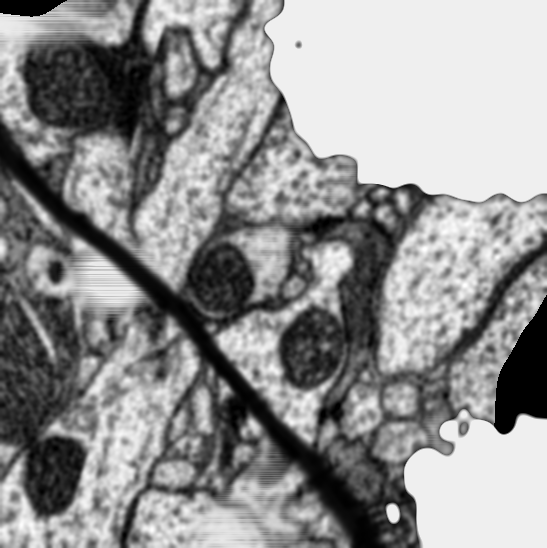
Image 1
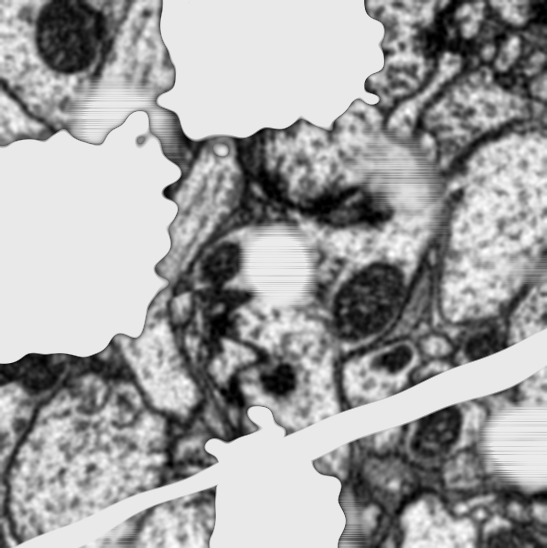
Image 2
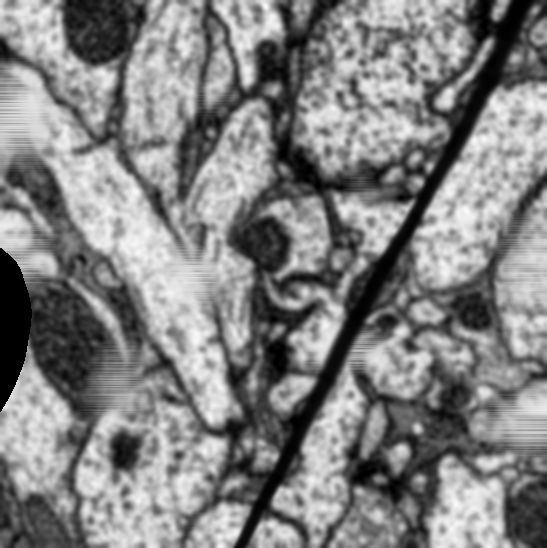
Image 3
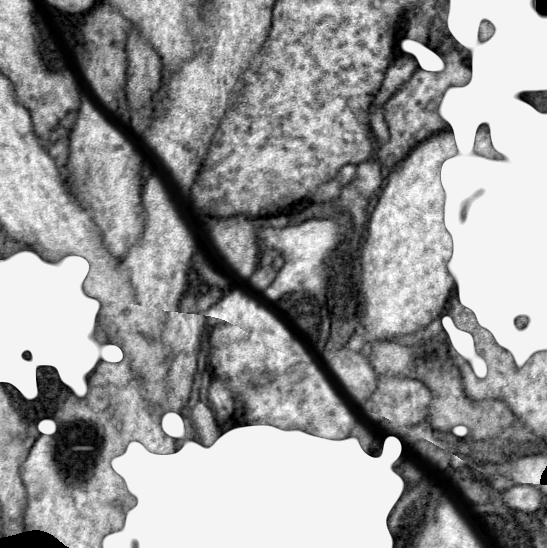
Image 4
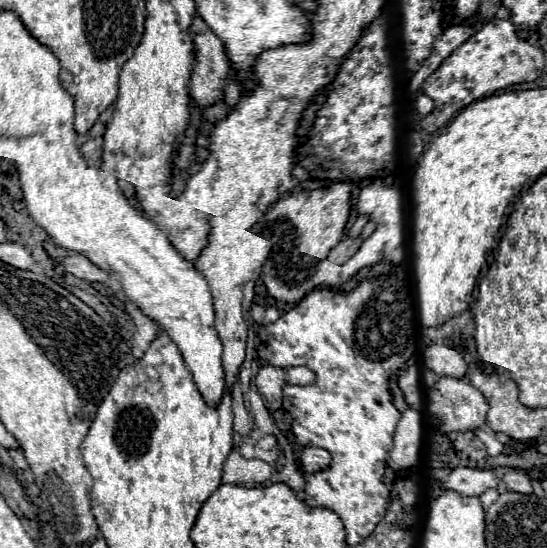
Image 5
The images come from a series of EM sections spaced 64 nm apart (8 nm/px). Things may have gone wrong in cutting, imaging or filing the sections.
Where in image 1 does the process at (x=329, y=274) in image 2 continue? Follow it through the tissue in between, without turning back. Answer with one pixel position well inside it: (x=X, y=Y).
(x=294, y=286)

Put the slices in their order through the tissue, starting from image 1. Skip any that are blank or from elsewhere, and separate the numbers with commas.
1, 4, 5, 3, 2

